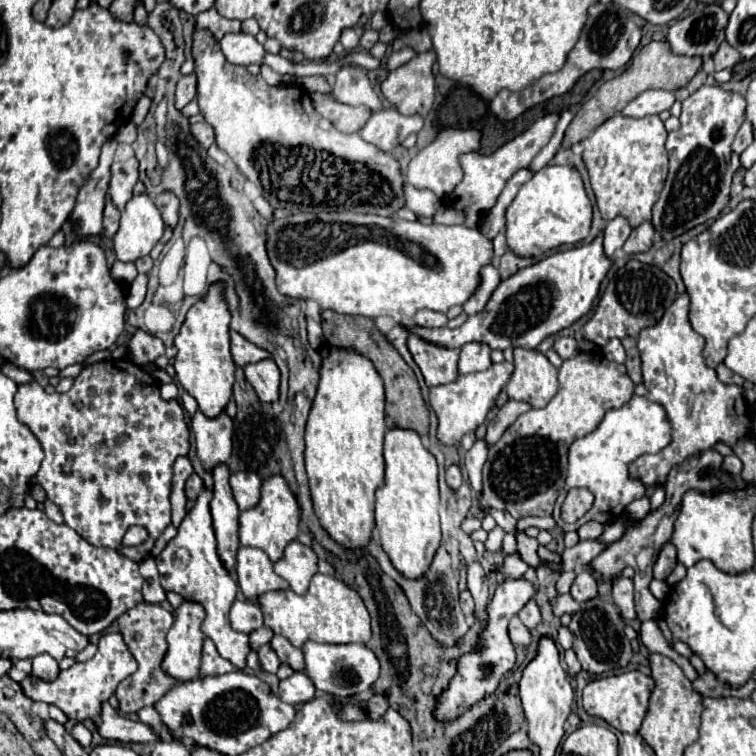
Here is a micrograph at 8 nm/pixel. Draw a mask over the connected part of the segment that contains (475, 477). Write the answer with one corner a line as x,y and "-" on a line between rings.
476,440
474,446
464,456
464,464
466,464
468,476
470,476
470,484
478,492
482,488
482,466
484,466
486,454
488,454
488,442
486,440

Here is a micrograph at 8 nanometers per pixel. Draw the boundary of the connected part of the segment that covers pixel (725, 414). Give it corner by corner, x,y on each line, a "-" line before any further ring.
680,294
664,316
638,336
648,400
662,404
672,424
672,442
666,448
658,454
642,454
630,464
630,476
640,478
644,486
662,484
670,468
684,462
690,454
708,450
716,442
732,446
738,438
752,436
752,414
742,398
742,388
722,384
716,372
704,364
704,338
696,334
688,322
688,304
688,294

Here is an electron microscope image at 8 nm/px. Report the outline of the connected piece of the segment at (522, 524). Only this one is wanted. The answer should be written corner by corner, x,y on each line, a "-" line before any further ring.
529,516
518,522
518,528
524,530
528,527
536,527
539,530
551,530
556,526
556,522
552,516
534,517

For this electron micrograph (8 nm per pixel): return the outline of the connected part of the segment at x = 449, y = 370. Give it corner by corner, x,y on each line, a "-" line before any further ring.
410,334
408,338
408,350
418,364
418,368
424,374
426,384
440,386
450,384
458,376
458,348
444,348
432,342
426,342
424,338

